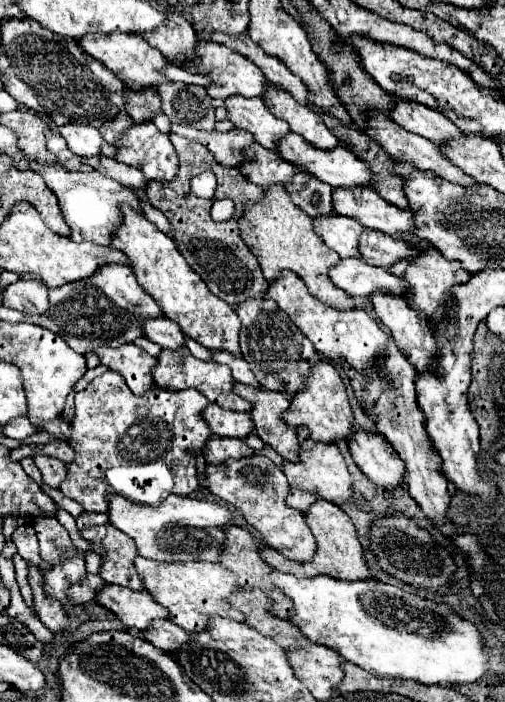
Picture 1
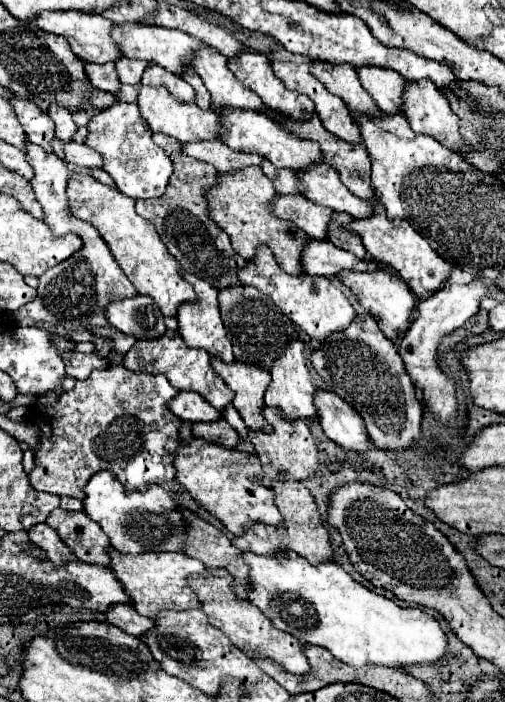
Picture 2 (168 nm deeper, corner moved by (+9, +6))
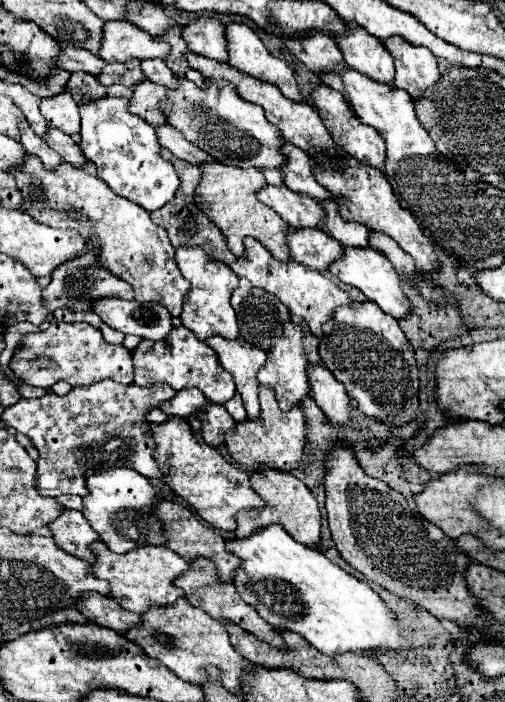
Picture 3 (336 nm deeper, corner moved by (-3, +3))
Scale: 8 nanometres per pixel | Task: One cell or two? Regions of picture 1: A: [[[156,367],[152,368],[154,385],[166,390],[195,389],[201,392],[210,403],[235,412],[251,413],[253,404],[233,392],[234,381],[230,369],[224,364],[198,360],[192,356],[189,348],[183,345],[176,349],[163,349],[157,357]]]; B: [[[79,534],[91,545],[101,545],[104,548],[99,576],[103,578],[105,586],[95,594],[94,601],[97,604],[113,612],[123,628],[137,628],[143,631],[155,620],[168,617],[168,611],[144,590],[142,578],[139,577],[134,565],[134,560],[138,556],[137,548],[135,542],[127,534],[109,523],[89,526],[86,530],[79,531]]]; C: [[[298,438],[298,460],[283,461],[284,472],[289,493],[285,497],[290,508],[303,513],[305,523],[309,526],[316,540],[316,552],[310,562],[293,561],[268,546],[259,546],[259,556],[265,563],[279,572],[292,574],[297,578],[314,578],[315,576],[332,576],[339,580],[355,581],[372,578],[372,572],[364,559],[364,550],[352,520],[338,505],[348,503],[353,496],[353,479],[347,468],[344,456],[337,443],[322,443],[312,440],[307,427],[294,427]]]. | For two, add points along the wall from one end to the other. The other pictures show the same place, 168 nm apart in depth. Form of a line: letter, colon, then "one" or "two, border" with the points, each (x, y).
A: one
B: two, border (105, 583), (117, 583), (132, 589), (143, 589)
C: two, border (337, 505), (327, 499), (320, 498), (305, 513)

